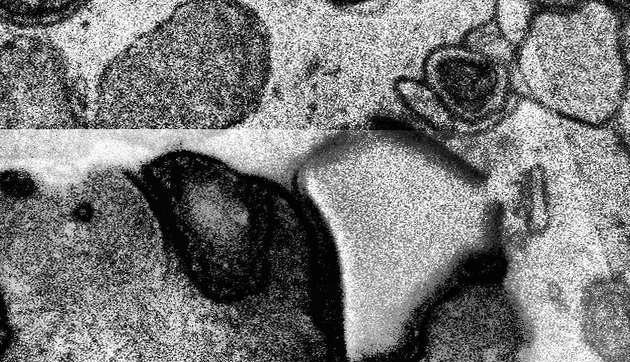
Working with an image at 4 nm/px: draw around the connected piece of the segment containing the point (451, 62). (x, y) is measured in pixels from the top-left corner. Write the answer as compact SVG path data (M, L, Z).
M452 45L434 50L430 54L430 57L426 60L422 78L430 86L430 90L434 90L434 94L438 94L438 98L442 98L442 102L446 103L446 110L450 110L453 117L476 119L485 118L486 115L497 114L505 107L507 96L510 93L508 71L509 69L505 65L486 62L486 58L479 57L478 54L474 54L473 51L463 45Z

